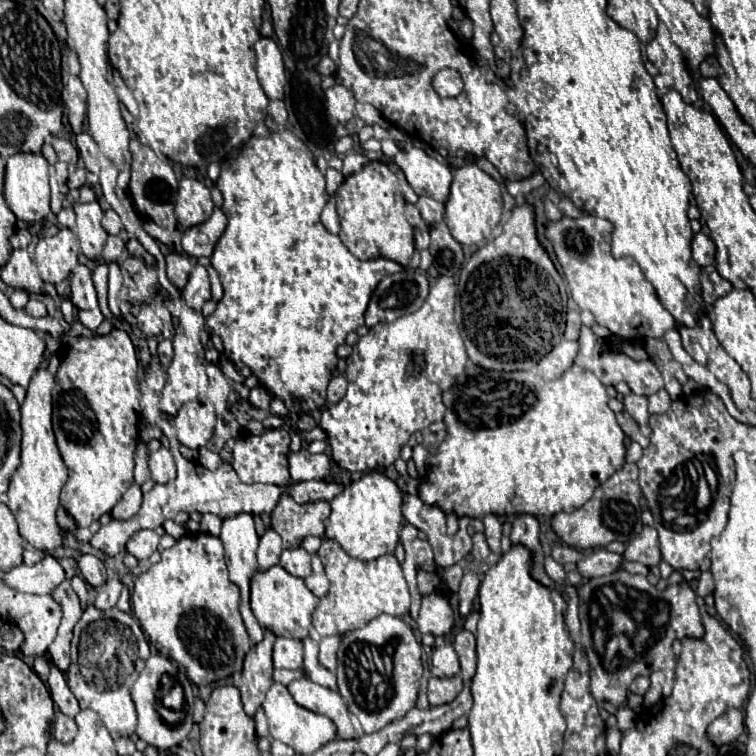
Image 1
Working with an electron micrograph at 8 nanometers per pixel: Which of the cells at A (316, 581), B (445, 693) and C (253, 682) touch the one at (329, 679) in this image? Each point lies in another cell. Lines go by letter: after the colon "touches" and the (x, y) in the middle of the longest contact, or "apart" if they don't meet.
A: apart
B: apart
C: apart

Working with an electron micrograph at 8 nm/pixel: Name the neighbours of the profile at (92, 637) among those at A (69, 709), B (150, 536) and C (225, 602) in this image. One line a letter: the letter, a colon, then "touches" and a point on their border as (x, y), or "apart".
A: touches (72, 691)
B: apart
C: touches (142, 629)

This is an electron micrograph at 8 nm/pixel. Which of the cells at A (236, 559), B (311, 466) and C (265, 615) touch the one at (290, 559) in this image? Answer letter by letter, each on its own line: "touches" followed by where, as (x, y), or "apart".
A: apart
B: apart
C: touches (290, 573)

